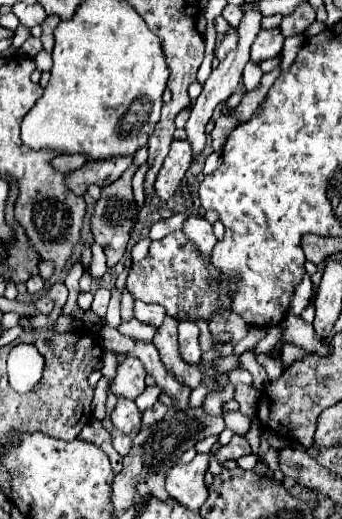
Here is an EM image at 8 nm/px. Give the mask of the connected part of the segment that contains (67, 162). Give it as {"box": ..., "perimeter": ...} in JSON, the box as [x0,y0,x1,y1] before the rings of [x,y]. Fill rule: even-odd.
{"box":[51,154,87,174],"perimeter":[[[59,154],[59,156],[53,158],[51,166],[53,166],[53,170],[65,174],[65,172],[71,172],[71,170],[81,168],[85,162],[87,162],[87,158],[85,158],[83,154],[71,154],[71,156],[67,156],[67,154]]]}

